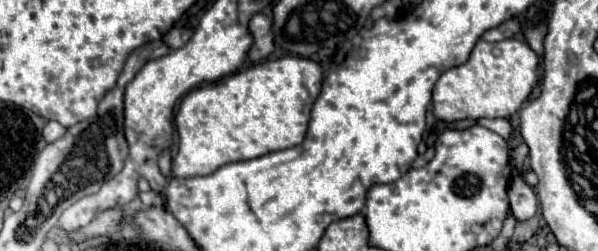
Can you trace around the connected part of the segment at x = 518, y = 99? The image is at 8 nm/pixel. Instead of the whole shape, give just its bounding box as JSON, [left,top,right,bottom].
[433,39,541,123]

